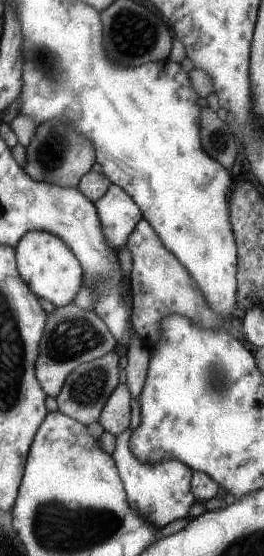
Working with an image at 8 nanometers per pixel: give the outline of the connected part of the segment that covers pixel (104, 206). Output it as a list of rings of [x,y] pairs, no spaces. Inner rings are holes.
[[[111,184],[104,196],[94,201],[104,225],[106,240],[114,252],[127,246],[129,236],[141,222],[143,214],[136,201],[121,186]]]

